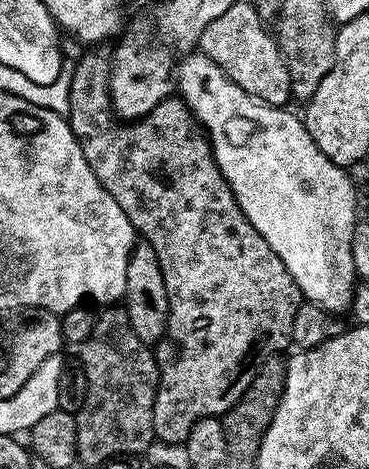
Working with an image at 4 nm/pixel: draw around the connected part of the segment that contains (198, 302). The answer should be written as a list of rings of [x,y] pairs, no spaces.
[[[90,47],[86,54],[75,63],[74,69],[70,73],[70,112],[68,114],[68,120],[70,122],[70,129],[74,133],[74,137],[80,143],[80,147],[84,151],[84,159],[88,159],[88,167],[92,167],[92,171],[96,175],[96,179],[102,184],[103,187],[108,191],[108,195],[112,195],[112,199],[116,199],[116,203],[120,203],[120,207],[124,211],[124,215],[128,215],[128,219],[134,225],[137,236],[141,240],[147,241],[152,247],[152,251],[156,251],[156,259],[160,263],[160,271],[164,275],[164,287],[167,291],[168,297],[168,313],[166,315],[166,336],[158,342],[156,346],[156,360],[158,362],[158,375],[160,378],[160,384],[158,390],[156,391],[156,403],[154,404],[154,410],[152,411],[152,427],[154,428],[155,438],[159,442],[164,444],[183,444],[188,439],[188,431],[192,429],[194,424],[200,419],[205,417],[217,417],[221,418],[223,415],[231,409],[237,401],[241,401],[242,393],[250,386],[252,379],[254,378],[254,371],[258,368],[258,365],[265,357],[272,357],[281,354],[282,348],[285,345],[289,346],[291,344],[290,336],[292,335],[292,315],[296,315],[296,307],[300,304],[300,294],[296,283],[292,279],[292,275],[288,275],[288,267],[284,267],[284,263],[280,263],[280,255],[276,255],[272,251],[272,247],[268,247],[268,243],[264,243],[264,239],[256,231],[256,227],[252,227],[252,223],[248,223],[248,219],[244,215],[244,211],[240,211],[240,207],[236,203],[234,198],[234,192],[230,190],[229,183],[226,182],[220,170],[218,170],[217,163],[214,162],[214,153],[210,150],[209,140],[200,128],[197,119],[195,119],[194,114],[190,112],[190,109],[186,106],[186,102],[181,99],[167,99],[161,101],[156,107],[152,107],[152,111],[148,111],[148,115],[139,117],[137,121],[131,121],[129,123],[119,123],[111,108],[110,108],[110,70],[112,68],[112,57],[109,52],[106,53],[102,50],[102,47]]]

